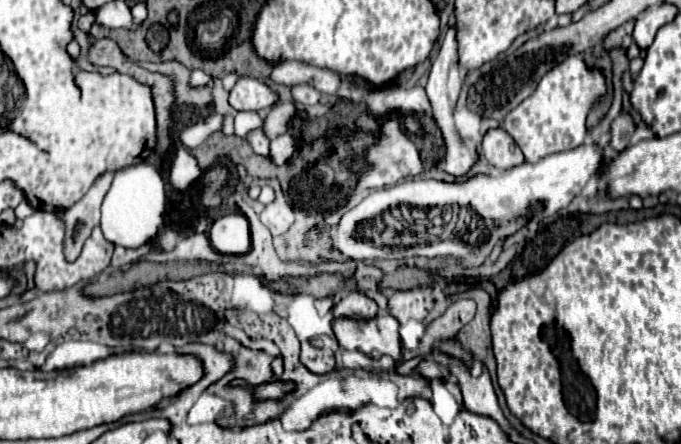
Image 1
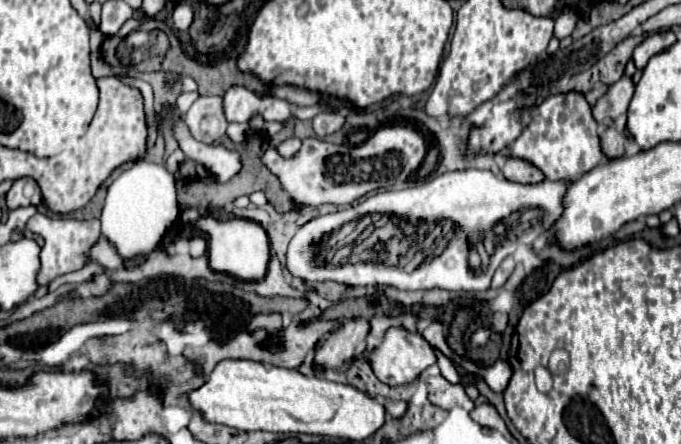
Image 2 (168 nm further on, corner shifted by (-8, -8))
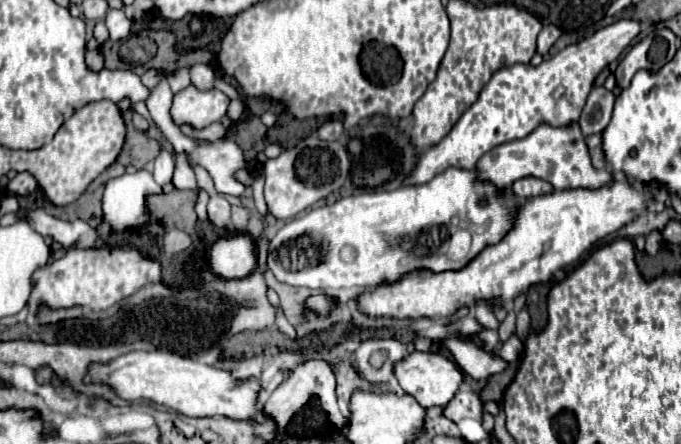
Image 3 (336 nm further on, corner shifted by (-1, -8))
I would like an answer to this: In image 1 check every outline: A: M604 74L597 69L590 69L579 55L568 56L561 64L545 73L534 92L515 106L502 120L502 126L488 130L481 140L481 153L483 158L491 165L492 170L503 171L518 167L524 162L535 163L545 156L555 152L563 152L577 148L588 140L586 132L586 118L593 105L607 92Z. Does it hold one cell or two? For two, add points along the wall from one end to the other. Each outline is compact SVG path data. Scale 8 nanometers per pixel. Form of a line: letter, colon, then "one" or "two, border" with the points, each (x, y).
A: two, border (502, 126), (519, 148), (526, 161)

